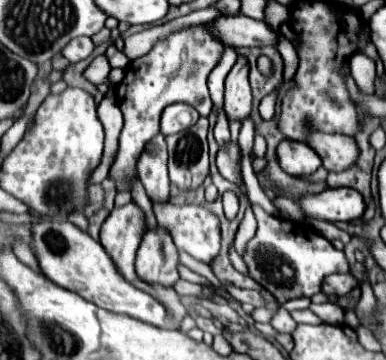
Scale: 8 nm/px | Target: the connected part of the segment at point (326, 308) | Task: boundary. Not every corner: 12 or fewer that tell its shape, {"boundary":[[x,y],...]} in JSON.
{"boundary":[[334,303],[310,305],[324,323],[342,325],[344,309]]}

